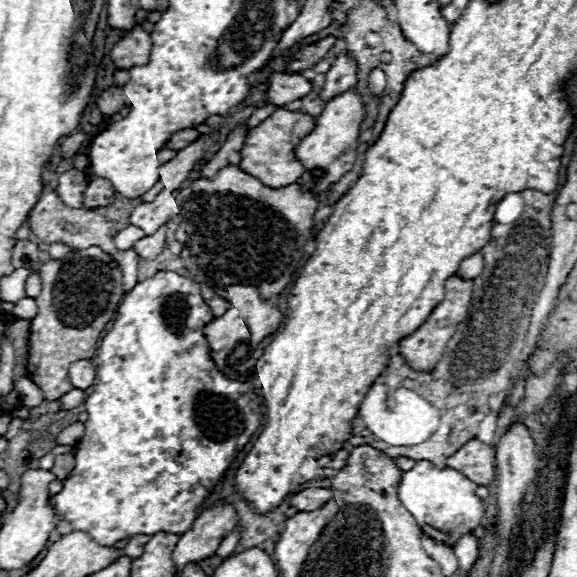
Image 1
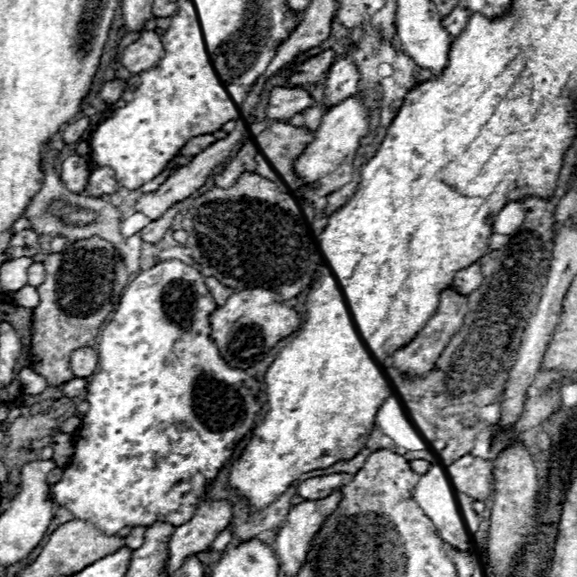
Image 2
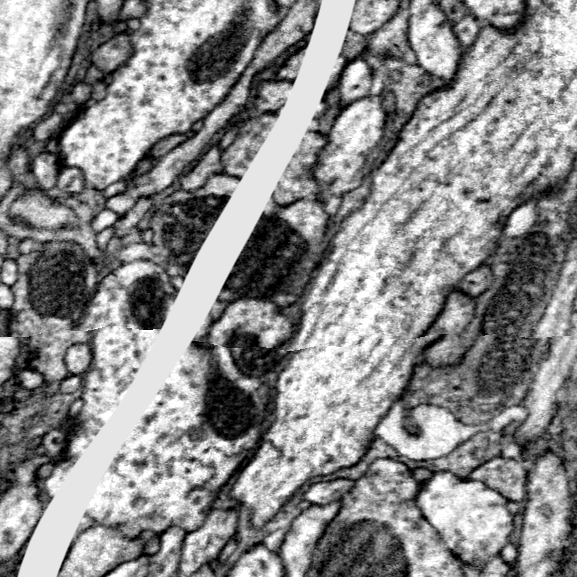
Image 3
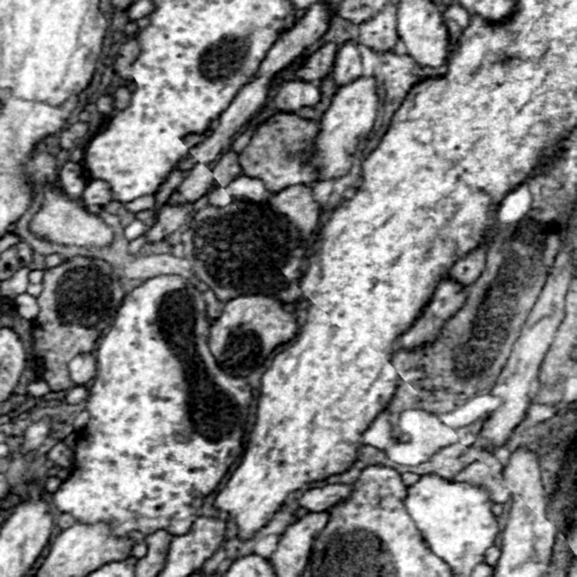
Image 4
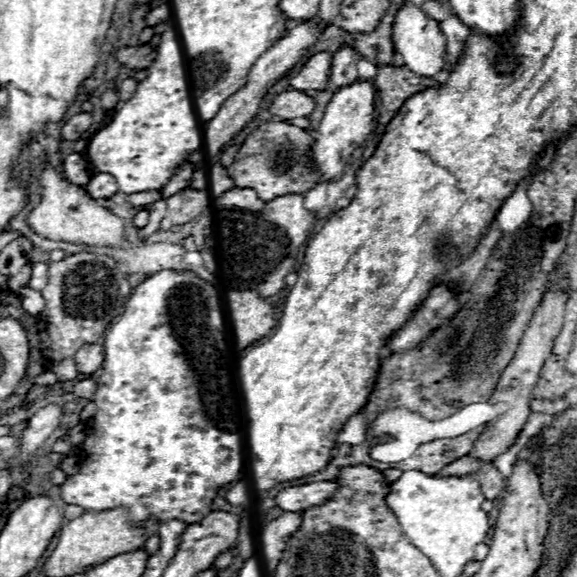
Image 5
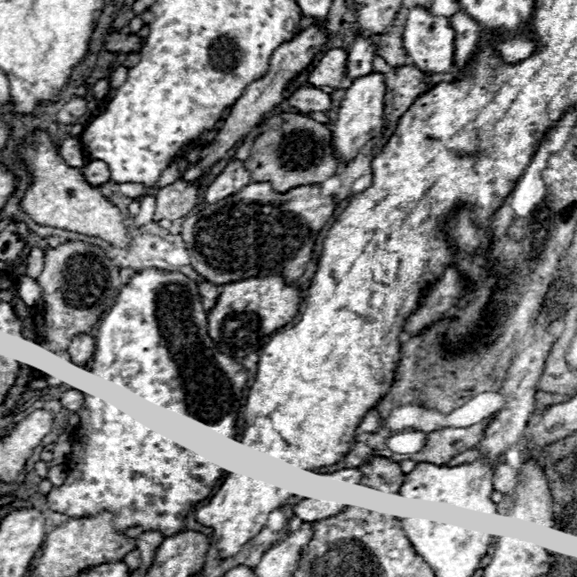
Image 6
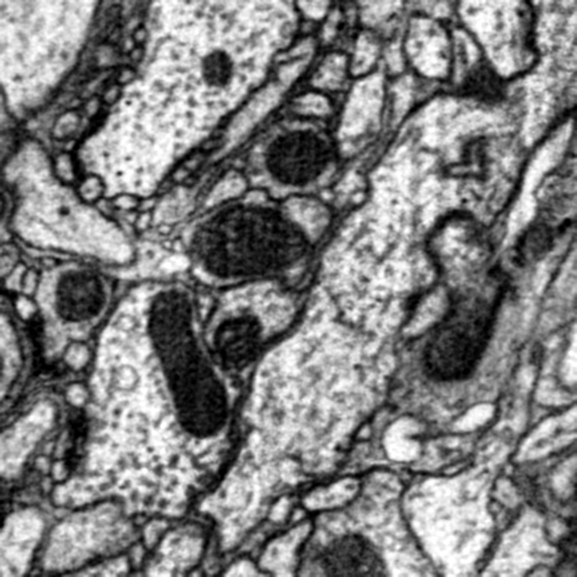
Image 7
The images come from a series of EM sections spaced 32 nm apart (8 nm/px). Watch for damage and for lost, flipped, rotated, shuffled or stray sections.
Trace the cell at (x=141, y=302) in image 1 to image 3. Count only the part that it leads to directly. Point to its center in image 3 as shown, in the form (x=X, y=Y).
(x=181, y=421)

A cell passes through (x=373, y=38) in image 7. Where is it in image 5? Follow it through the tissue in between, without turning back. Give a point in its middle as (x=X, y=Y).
(x=343, y=73)

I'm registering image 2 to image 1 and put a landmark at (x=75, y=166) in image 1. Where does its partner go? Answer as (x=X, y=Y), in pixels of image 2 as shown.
(x=78, y=154)

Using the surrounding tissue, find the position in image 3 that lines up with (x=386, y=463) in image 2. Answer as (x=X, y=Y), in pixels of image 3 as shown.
(x=388, y=470)

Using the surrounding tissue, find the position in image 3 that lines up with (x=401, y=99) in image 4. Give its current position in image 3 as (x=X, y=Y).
(x=411, y=113)

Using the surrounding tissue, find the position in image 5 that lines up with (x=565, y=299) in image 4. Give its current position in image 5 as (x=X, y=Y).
(x=565, y=306)

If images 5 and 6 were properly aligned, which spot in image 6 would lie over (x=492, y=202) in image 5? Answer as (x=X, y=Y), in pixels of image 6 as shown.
(x=506, y=184)

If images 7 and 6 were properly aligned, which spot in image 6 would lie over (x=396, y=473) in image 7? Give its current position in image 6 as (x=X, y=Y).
(x=399, y=465)

